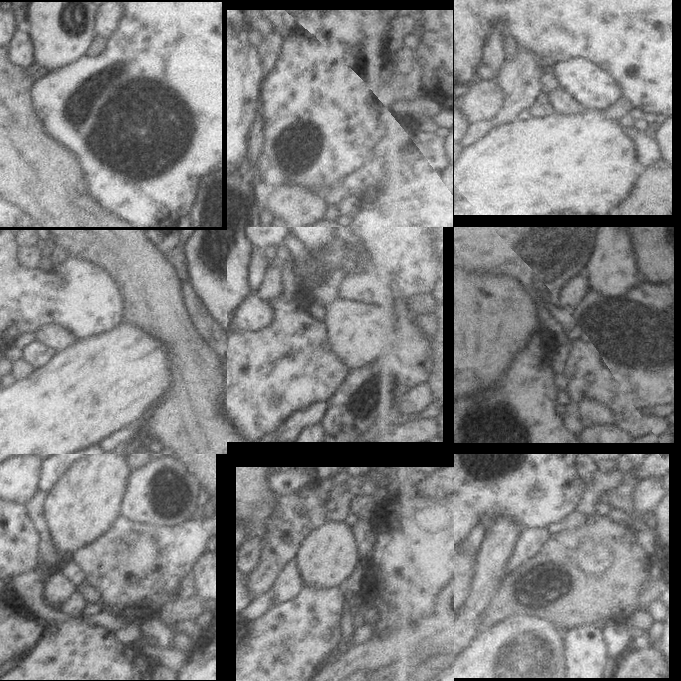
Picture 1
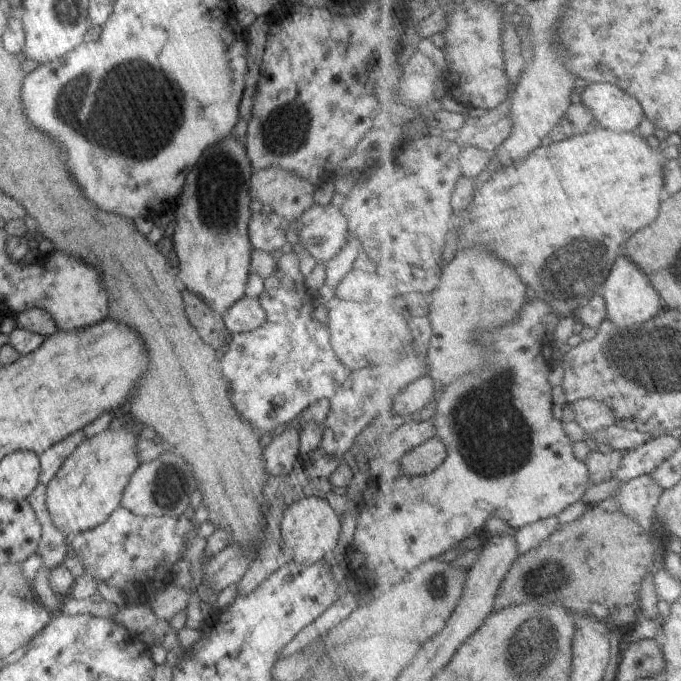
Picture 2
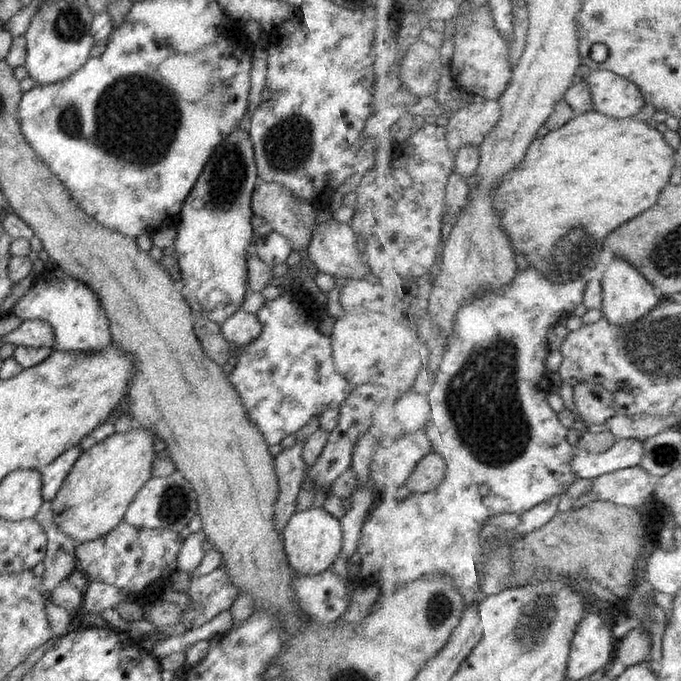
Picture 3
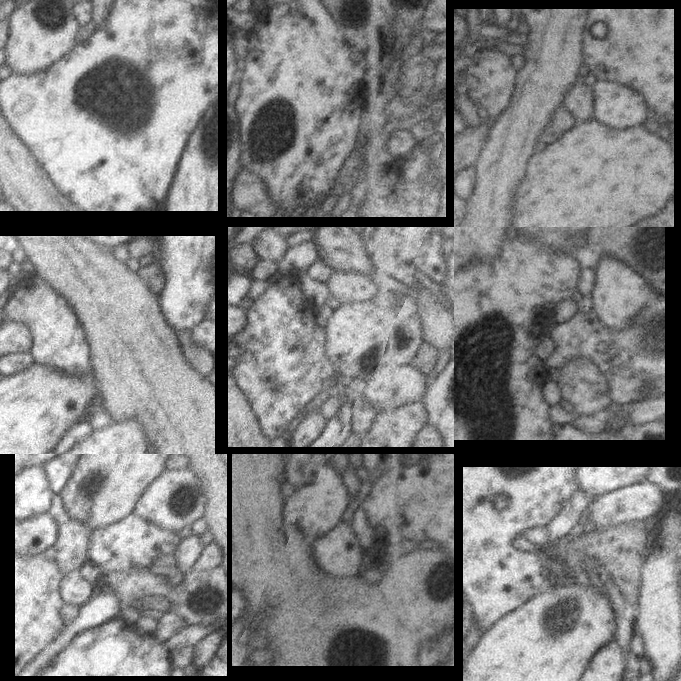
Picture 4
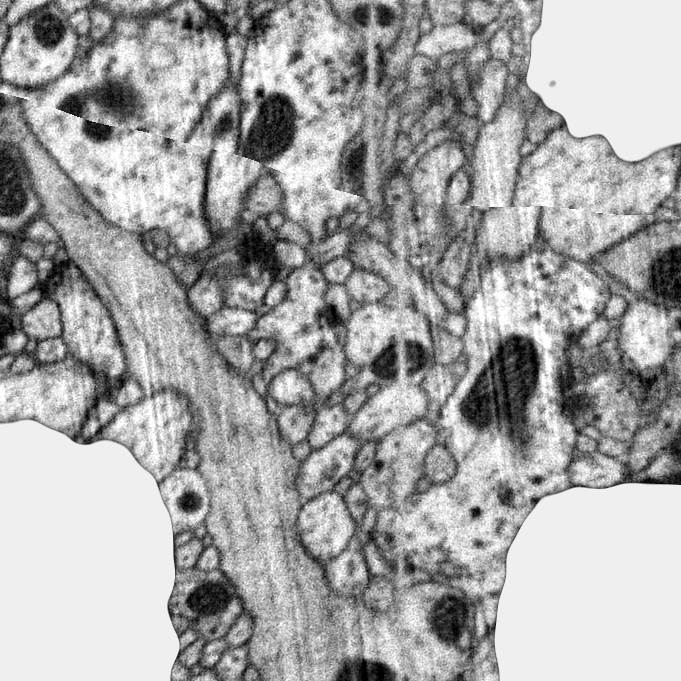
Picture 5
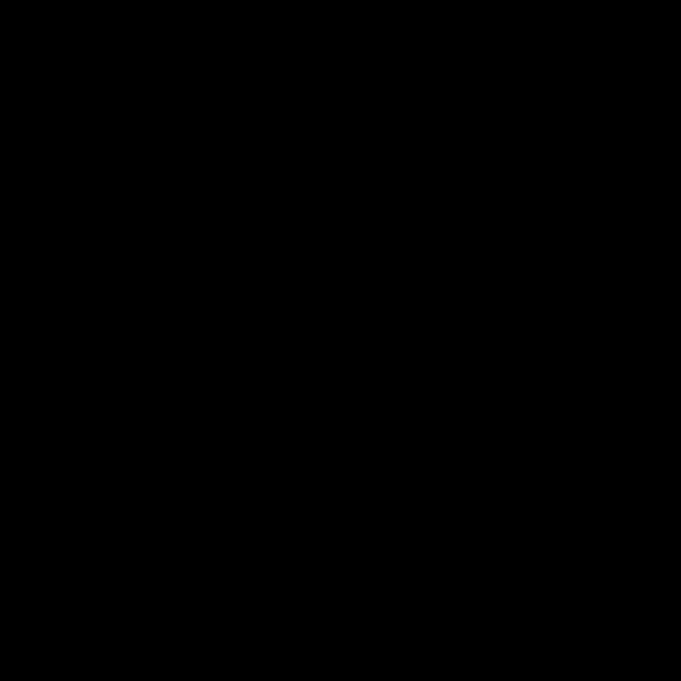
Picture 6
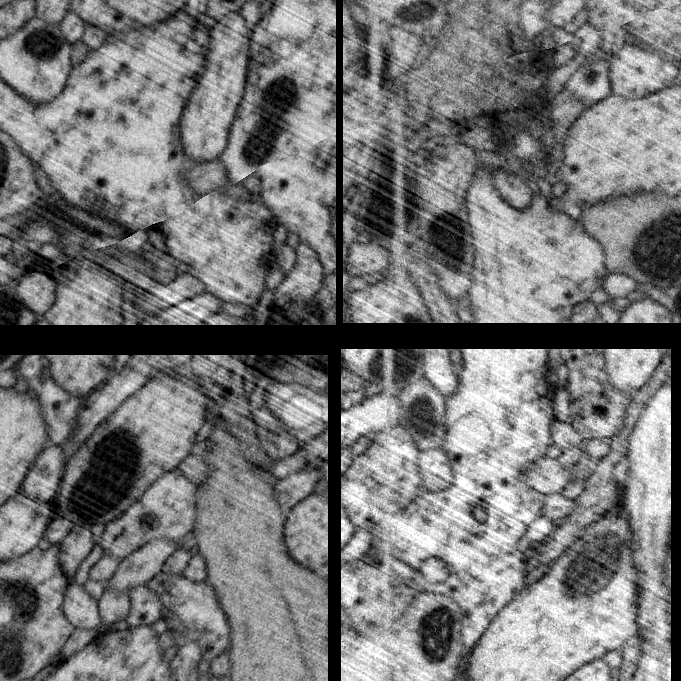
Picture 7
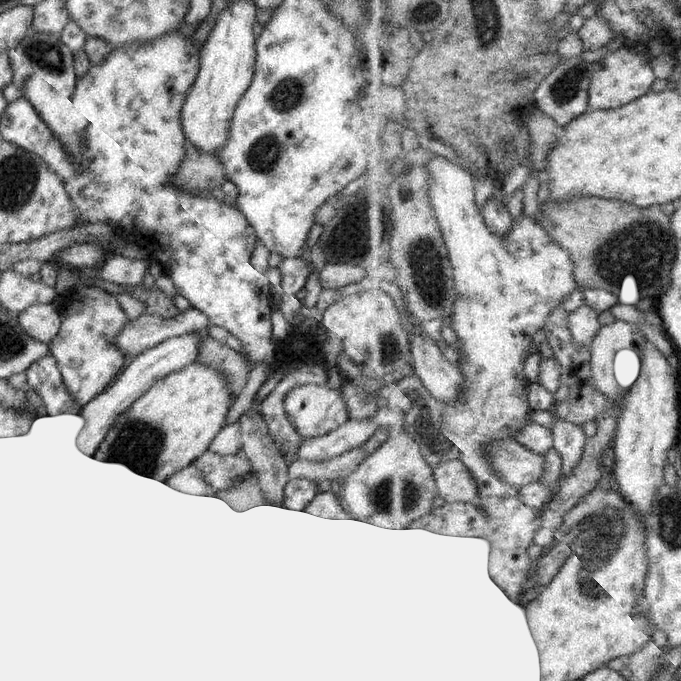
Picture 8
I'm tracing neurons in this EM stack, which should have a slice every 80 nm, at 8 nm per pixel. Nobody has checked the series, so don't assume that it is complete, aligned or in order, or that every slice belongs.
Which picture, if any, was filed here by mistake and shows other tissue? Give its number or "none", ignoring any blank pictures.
none

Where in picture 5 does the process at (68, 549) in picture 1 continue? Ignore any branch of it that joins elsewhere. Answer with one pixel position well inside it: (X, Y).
(139, 448)

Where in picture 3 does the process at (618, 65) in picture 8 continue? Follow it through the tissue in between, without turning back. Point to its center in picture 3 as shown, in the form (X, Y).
(616, 96)

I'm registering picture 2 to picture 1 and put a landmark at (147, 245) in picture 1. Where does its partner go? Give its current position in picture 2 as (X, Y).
(136, 230)

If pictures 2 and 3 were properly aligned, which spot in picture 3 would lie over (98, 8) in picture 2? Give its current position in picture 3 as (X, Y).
(102, 21)

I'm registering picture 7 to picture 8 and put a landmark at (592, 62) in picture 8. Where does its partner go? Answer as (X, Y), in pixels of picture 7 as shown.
(616, 49)

